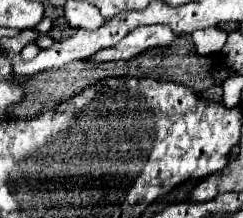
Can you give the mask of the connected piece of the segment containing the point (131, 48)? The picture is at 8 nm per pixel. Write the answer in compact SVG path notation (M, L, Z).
M141 26L141 28L135 28L119 44L99 52L93 60L95 62L129 62L131 58L151 48L165 48L173 42L175 42L175 34L167 26Z

